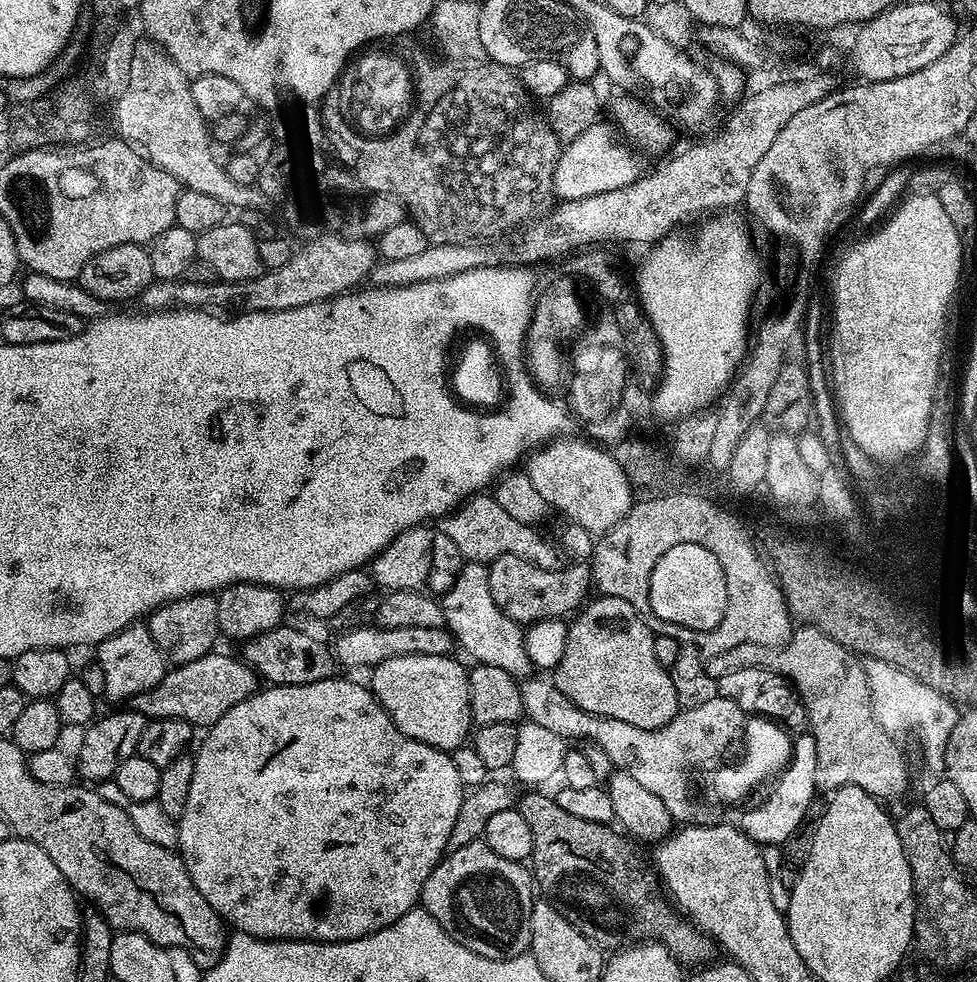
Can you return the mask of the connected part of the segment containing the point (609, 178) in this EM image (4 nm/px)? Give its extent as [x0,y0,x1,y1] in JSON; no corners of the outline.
[552,123,642,200]

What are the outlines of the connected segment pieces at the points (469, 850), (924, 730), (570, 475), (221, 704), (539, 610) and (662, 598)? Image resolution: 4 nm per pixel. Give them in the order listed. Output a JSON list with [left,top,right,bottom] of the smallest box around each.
[[420,839,534,960],[864,660,961,769],[526,438,634,534],[128,650,258,728],[487,554,590,626],[647,543,727,633]]

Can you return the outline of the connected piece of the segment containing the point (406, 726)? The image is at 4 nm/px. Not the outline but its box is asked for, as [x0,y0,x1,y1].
[370,654,474,754]

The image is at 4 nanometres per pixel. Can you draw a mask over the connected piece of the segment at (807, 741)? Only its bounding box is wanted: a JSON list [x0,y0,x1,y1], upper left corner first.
[738,734,818,846]

